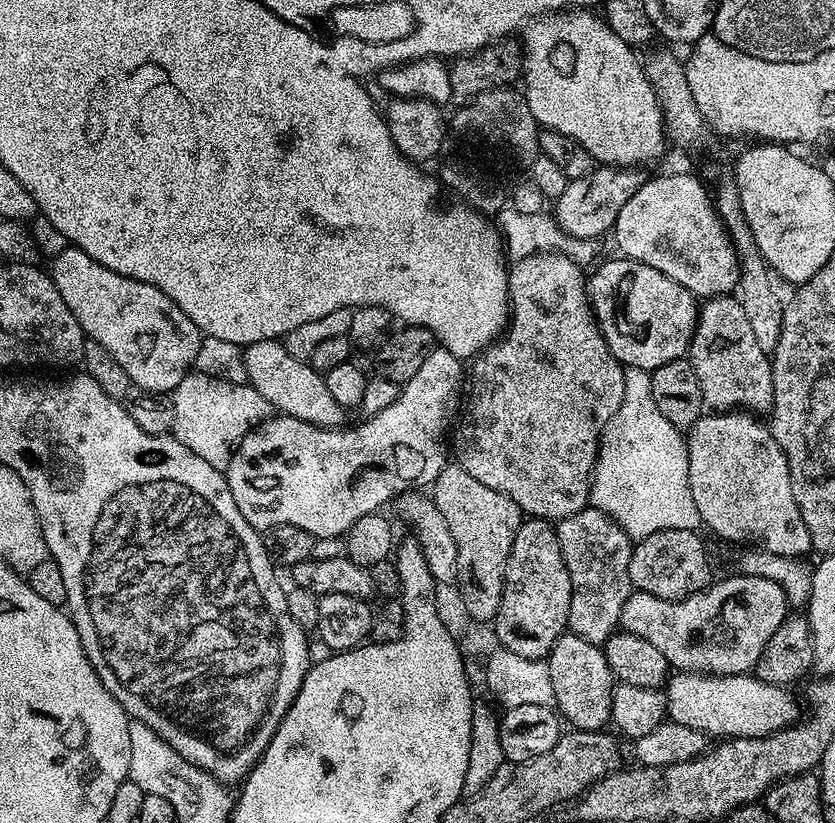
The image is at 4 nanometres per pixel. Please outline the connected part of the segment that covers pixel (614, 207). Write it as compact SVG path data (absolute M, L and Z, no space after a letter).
M596 166L590 174L570 180L566 190L562 190L562 194L554 201L556 226L574 239L596 240L603 232L611 233L616 227L622 206L634 198L636 191L645 182L645 173L640 172L643 171L636 168Z

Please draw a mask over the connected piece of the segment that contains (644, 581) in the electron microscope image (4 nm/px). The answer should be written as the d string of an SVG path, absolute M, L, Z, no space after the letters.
M658 530L635 541L630 554L630 582L633 589L667 600L681 600L695 592L703 592L713 583L714 575L700 534L696 530Z

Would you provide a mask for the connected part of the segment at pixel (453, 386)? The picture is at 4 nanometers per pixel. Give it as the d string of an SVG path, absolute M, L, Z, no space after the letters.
M436 347L430 354L430 358L426 358L426 362L422 362L422 370L418 370L418 374L414 374L414 378L410 378L408 383L401 387L400 399L395 400L386 411L379 412L376 416L367 417L363 422L360 422L364 424L358 425L357 428L348 428L349 426L316 428L314 425L302 422L293 416L269 415L263 424L257 424L241 438L236 449L232 451L232 457L226 469L230 494L234 494L234 502L238 506L238 510L242 510L242 518L246 518L246 522L250 522L250 526L254 526L258 530L267 530L279 524L289 524L306 530L317 540L331 536L343 537L350 530L350 526L354 526L354 522L358 522L358 518L366 518L366 514L371 512L380 512L383 509L383 504L391 505L396 497L403 496L409 490L419 489L420 483L424 483L424 486L433 484L436 481L436 475L450 460L450 448L446 443L446 436L440 432L446 431L445 433L447 433L449 431L450 425L453 423L452 411L459 404L461 407L462 404L462 389L466 384L466 368L460 364L463 364L461 357L450 354L450 350Z

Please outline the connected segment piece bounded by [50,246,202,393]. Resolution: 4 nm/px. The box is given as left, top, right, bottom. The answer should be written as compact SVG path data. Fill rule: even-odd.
M67 246L60 254L50 260L50 275L54 286L58 286L58 294L62 294L62 302L70 306L70 314L78 318L78 326L82 326L87 339L98 342L98 346L110 350L110 355L122 365L122 370L130 374L135 387L147 392L171 393L173 388L182 382L182 378L193 371L195 356L198 354L202 334L182 314L182 310L162 290L153 284L138 282L134 278L126 278L110 266L102 266L102 262L94 262L90 254L81 248Z

